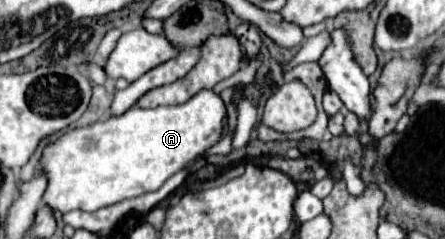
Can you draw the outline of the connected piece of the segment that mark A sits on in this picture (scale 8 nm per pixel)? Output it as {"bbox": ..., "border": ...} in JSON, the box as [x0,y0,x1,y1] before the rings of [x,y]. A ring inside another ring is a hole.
{"bbox":[40,91,226,213],"border":[[[200,91],[190,101],[172,107],[156,107],[156,109],[140,109],[130,107],[122,115],[114,115],[84,127],[76,127],[56,141],[48,143],[42,149],[40,171],[46,175],[46,191],[42,195],[42,203],[48,205],[56,213],[68,213],[72,209],[80,211],[96,211],[118,201],[138,197],[148,191],[156,191],[164,185],[168,177],[178,173],[186,163],[202,155],[208,147],[220,141],[222,119],[226,115],[224,101],[214,91]]]}

